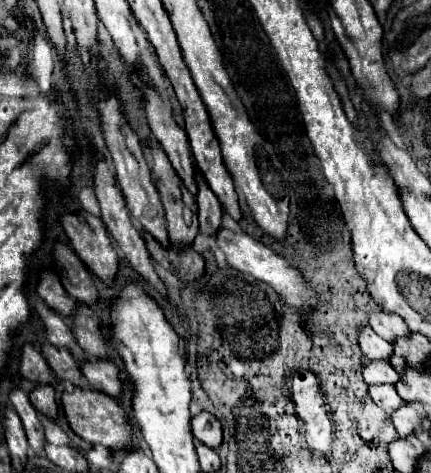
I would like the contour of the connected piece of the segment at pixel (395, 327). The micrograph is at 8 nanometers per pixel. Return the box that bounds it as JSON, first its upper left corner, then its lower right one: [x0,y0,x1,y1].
[367,309,409,343]

